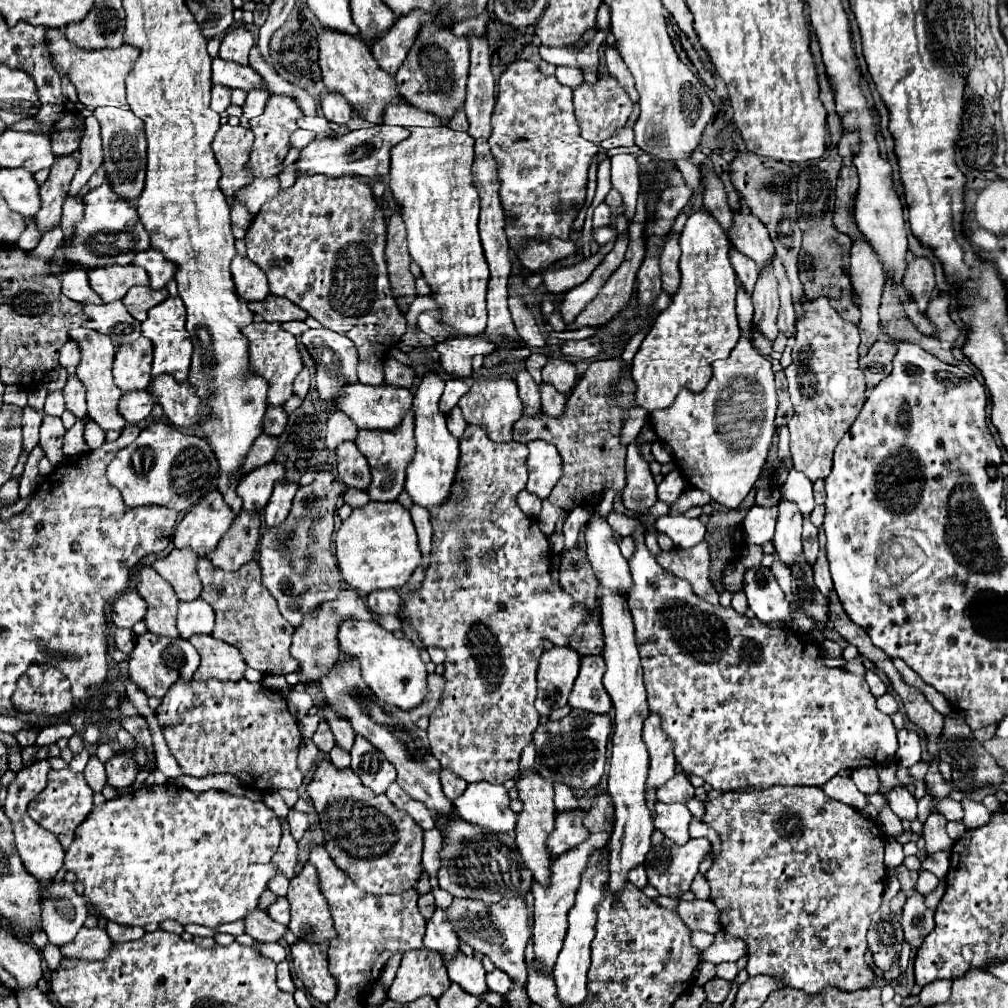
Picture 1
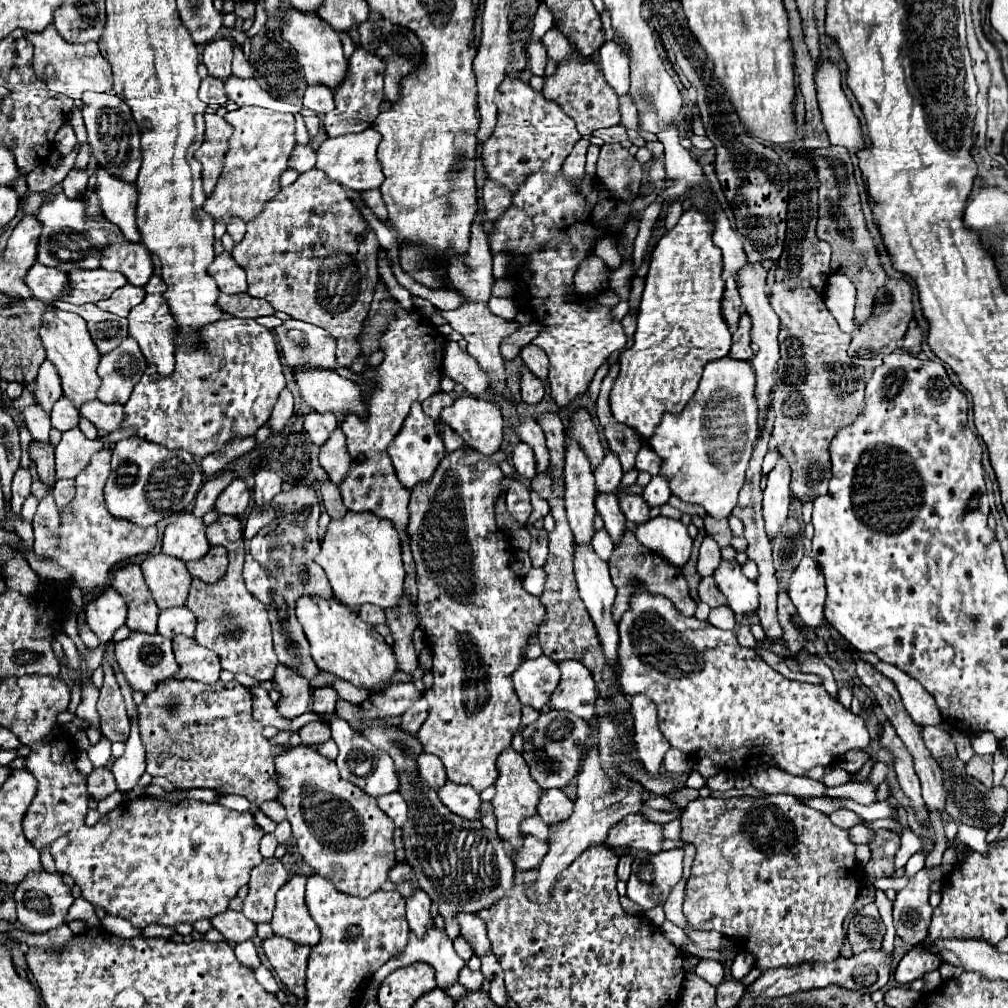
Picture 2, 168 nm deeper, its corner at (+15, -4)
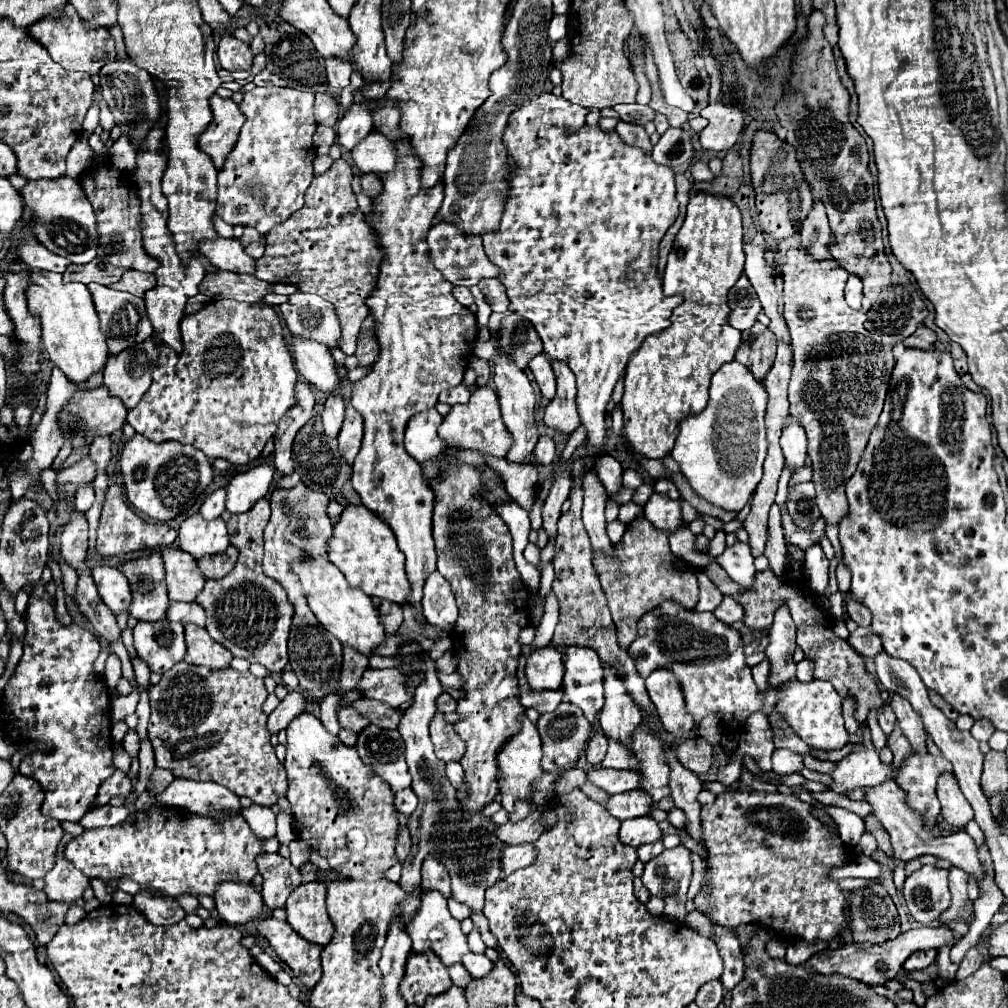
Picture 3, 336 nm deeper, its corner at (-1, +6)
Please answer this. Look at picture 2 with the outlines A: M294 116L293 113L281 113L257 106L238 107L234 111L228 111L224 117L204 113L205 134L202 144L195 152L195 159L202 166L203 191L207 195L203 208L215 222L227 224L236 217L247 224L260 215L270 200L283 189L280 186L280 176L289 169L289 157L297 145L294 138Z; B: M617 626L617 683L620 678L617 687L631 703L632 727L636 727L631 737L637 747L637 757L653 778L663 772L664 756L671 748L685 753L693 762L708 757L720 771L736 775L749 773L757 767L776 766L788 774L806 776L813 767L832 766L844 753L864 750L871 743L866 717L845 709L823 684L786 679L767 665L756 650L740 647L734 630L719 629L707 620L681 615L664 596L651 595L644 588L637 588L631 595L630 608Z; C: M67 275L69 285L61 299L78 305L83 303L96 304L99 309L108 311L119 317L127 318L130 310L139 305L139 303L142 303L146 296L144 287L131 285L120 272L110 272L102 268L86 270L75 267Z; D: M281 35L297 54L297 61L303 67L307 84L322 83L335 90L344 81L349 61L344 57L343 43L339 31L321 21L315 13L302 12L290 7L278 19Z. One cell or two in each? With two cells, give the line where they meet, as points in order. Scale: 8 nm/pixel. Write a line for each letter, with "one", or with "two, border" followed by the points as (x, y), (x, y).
A: two, border (224, 117), (231, 126), (232, 131), (227, 139), (227, 147), (213, 191), (207, 196)
B: two, border (628, 698), (641, 694), (655, 705), (657, 725), (671, 747)
C: two, border (127, 283), (116, 288), (106, 298), (97, 300), (94, 303)
D: one

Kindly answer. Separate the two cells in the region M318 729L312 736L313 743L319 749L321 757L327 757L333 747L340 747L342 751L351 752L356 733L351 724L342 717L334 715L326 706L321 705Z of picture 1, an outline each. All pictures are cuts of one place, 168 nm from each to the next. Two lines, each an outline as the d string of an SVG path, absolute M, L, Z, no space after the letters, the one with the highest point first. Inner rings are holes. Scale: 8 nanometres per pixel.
M321 705L320 715L326 719L329 728L331 728L332 735L334 735L335 745L340 747L342 751L351 752L354 745L356 733L353 732L351 724L342 717L334 715L326 706Z
M320 718L318 729L312 736L313 743L319 749L321 757L327 757L335 745L334 735L332 735L331 728L329 728L326 719Z

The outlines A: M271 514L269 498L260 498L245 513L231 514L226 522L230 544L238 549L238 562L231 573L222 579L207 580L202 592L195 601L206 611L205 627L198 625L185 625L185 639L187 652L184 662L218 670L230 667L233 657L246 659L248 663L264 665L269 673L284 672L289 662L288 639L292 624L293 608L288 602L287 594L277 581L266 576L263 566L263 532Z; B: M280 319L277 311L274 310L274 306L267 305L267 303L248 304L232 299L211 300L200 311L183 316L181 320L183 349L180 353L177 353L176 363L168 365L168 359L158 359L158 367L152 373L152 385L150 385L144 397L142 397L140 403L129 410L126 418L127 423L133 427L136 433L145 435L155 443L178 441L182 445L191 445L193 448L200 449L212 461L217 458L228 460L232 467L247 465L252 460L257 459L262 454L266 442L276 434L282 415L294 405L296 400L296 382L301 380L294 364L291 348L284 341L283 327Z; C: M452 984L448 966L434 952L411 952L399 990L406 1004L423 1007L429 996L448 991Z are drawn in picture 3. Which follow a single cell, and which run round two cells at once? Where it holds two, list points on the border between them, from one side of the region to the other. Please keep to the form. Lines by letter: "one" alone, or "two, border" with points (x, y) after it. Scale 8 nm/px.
A: two, border (205, 627), (205, 630), (233, 656)
B: one
C: one

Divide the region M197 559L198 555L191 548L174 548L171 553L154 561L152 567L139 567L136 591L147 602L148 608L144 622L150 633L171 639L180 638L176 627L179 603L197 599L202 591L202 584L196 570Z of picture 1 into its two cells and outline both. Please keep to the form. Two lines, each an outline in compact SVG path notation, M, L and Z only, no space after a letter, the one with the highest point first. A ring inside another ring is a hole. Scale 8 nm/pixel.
M174 548L171 553L154 561L152 568L173 586L180 602L200 597L202 584L196 570L198 555L191 548Z
M139 567L139 570L136 591L148 605L145 626L155 635L179 639L176 618L180 601L173 586L152 567Z

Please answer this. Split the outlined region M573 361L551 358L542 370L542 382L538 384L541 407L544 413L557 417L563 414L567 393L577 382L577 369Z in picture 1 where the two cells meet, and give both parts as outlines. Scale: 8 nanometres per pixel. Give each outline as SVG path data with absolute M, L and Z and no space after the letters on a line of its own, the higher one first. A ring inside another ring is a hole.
M551 358L542 370L542 382L552 383L560 393L567 394L573 390L577 382L577 369L573 361Z
M540 382L538 389L542 411L547 415L551 415L551 417L562 415L568 398L567 394L557 391L556 387L552 386L552 383Z

